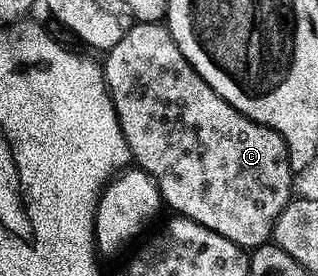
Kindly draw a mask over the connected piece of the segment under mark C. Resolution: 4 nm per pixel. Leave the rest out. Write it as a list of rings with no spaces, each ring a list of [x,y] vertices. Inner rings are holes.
[[[140,21],[131,24],[125,30],[120,41],[108,50],[104,58],[106,58],[106,61],[104,60],[106,89],[109,91],[112,103],[116,107],[120,131],[124,131],[124,139],[130,148],[133,164],[137,168],[144,170],[154,181],[154,185],[158,189],[158,196],[164,202],[165,208],[167,205],[168,208],[174,209],[170,211],[173,211],[177,216],[192,219],[196,223],[216,231],[216,235],[224,235],[224,239],[236,243],[244,251],[253,251],[259,245],[267,244],[274,232],[274,221],[280,215],[283,207],[292,200],[290,152],[280,134],[268,127],[264,127],[260,123],[256,123],[252,119],[248,119],[224,99],[220,99],[220,95],[216,95],[216,91],[212,91],[212,87],[208,87],[208,83],[204,83],[204,79],[200,79],[200,75],[188,63],[188,59],[184,59],[180,47],[176,47],[176,43],[165,24],[157,21]]]

